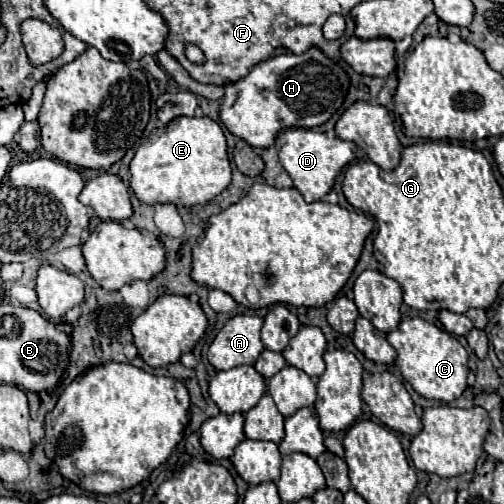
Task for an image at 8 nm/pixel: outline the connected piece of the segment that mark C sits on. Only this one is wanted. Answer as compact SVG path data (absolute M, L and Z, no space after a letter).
M406 318L392 330L388 336L390 346L396 350L396 364L404 376L404 380L424 398L452 402L466 390L466 374L468 374L468 352L466 348L446 330L422 320L422 318Z

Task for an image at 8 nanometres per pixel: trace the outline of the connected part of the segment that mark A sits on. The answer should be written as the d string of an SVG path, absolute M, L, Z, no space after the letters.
M234 316L216 334L208 348L208 362L216 370L230 370L240 364L254 364L264 350L260 342L262 318L258 316Z

